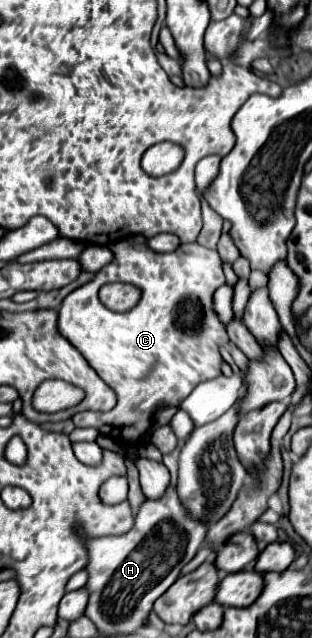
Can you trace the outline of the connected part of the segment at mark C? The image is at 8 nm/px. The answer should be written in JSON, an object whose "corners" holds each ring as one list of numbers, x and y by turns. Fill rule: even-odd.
{"corners":[[134,236,130,240,120,240,112,244,114,260,104,266,94,280,88,284,76,288,70,292,62,308,58,312,58,330,86,356,90,366,98,372,98,376,116,392,118,404,110,412,80,412,74,416,74,424,80,428,98,428,100,434,116,438,122,442,140,442,152,428,152,416,160,406,166,408,178,408,180,402,200,384,206,380,212,380,222,374,222,354,220,346,228,344,226,326,220,322,218,314,214,312,214,292,220,288,226,278,222,272,222,262,216,250,204,248,198,242,194,242,194,250,174,250,166,254,158,254,150,248,146,248,142,236],[108,282,130,282,142,290,142,298,138,306,134,306,130,312,118,314,102,306,98,298,98,290]]}

